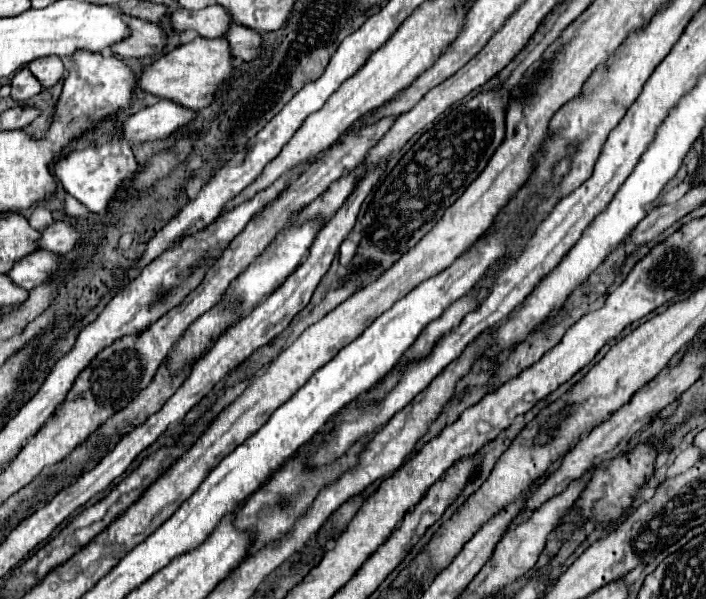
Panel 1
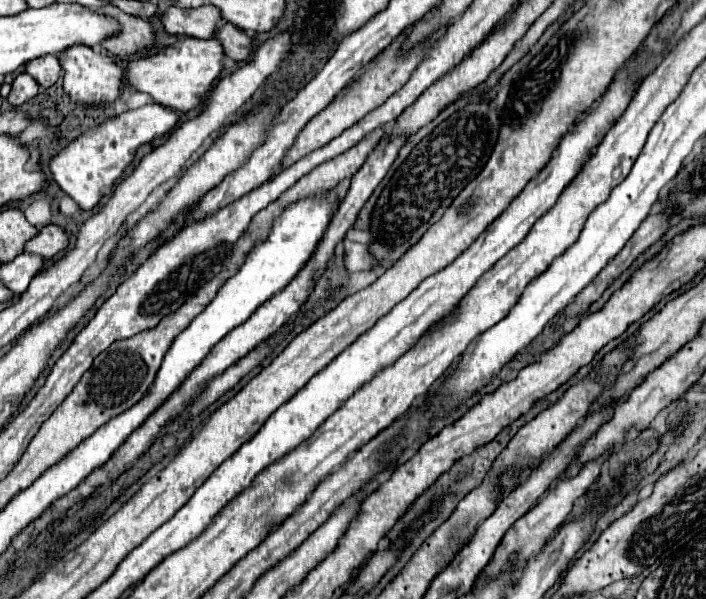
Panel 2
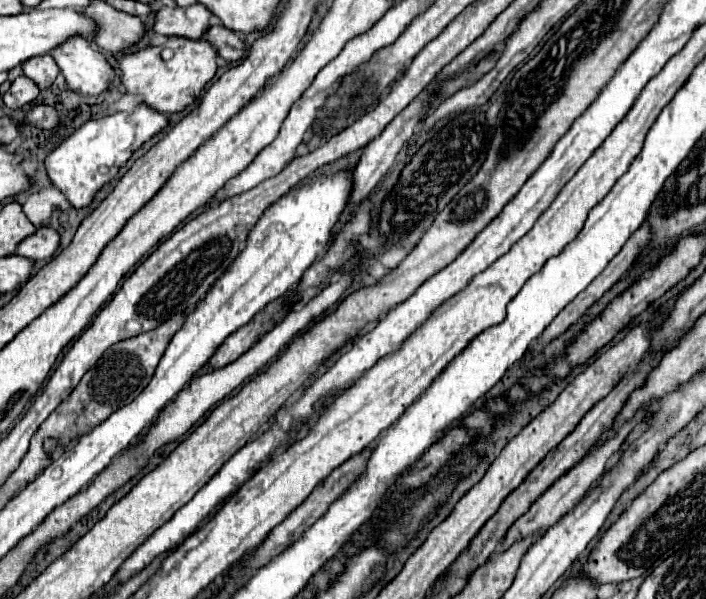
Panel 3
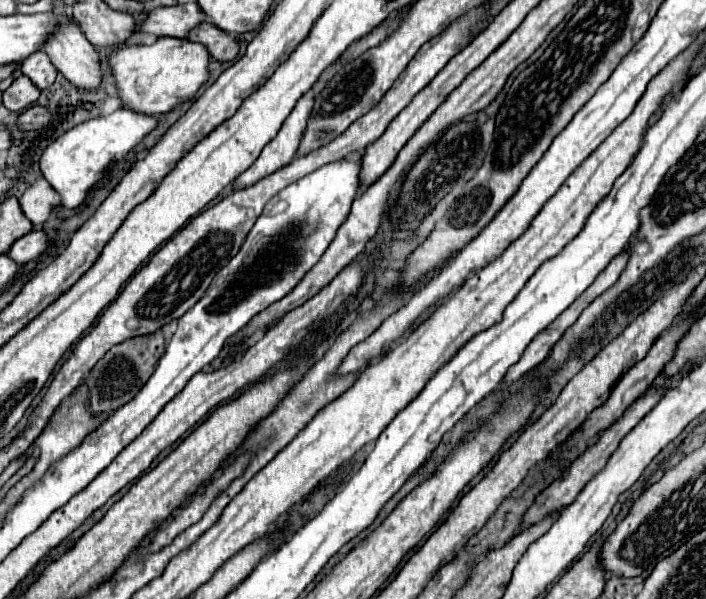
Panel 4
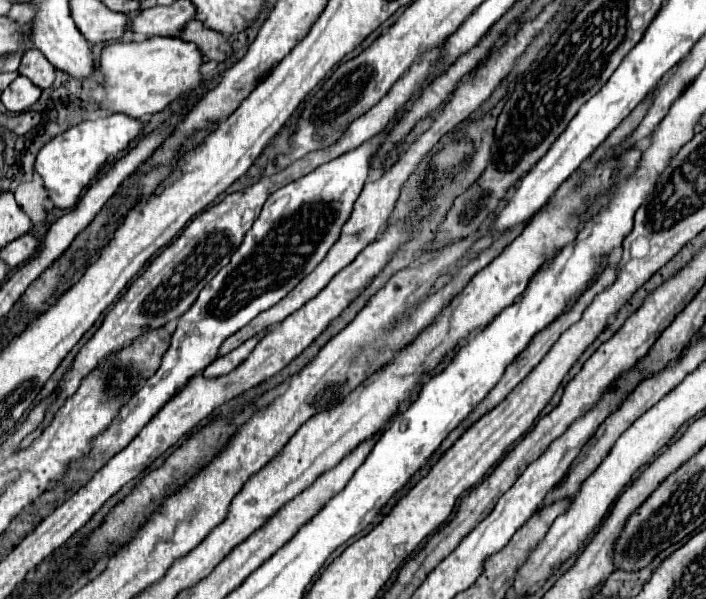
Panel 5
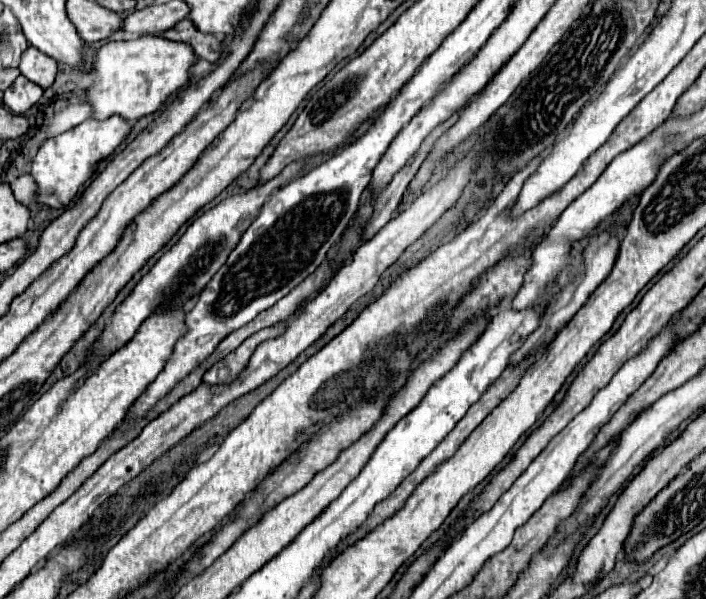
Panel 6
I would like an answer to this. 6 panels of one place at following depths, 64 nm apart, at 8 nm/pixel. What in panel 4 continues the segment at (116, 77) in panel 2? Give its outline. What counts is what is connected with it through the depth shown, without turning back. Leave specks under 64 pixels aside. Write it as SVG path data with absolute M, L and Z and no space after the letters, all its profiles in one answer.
M64 22L48 44L44 44L44 52L76 88L96 90L100 86L104 76L100 56L74 22Z

